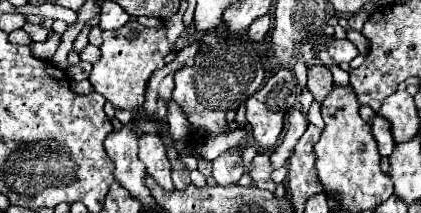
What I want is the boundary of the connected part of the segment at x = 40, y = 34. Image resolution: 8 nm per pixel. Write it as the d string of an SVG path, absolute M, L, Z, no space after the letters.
M29 22L23 26L23 30L25 30L29 34L31 40L35 42L43 42L53 33L52 29L46 29L41 25L35 25Z

